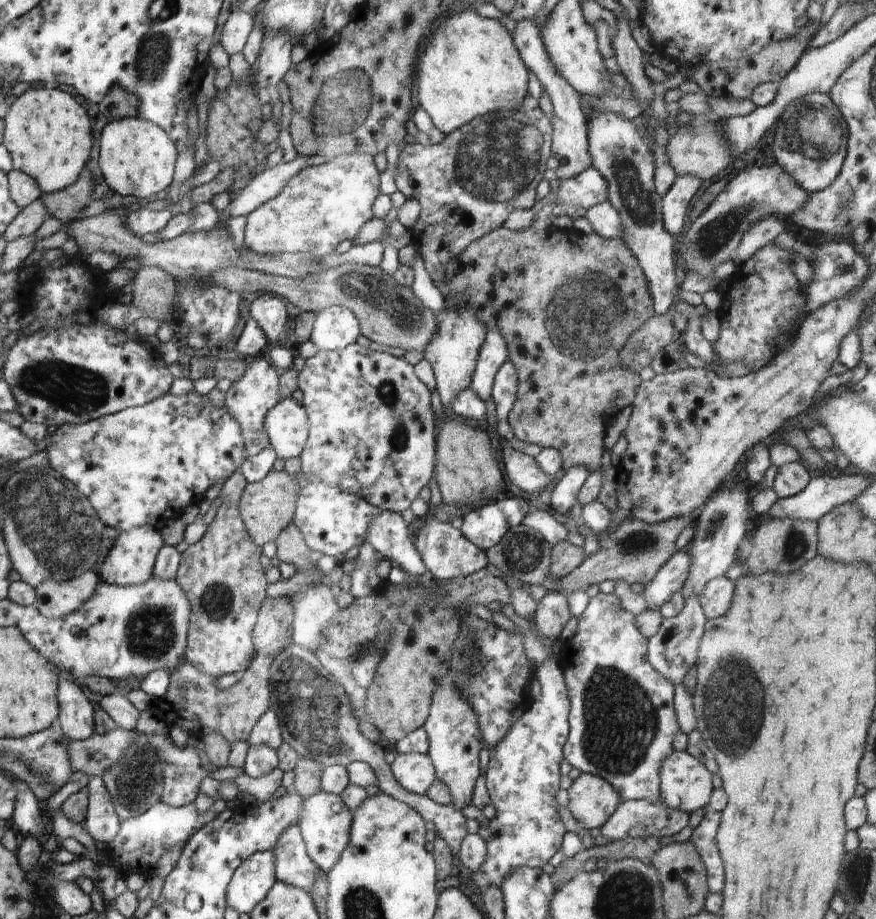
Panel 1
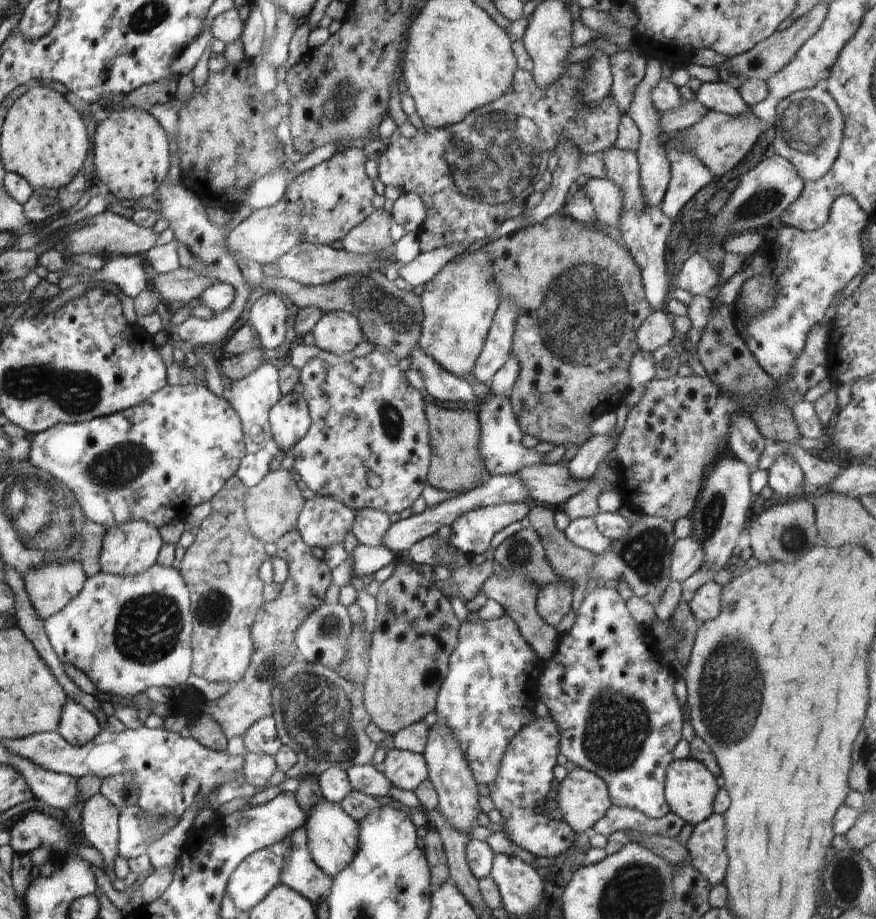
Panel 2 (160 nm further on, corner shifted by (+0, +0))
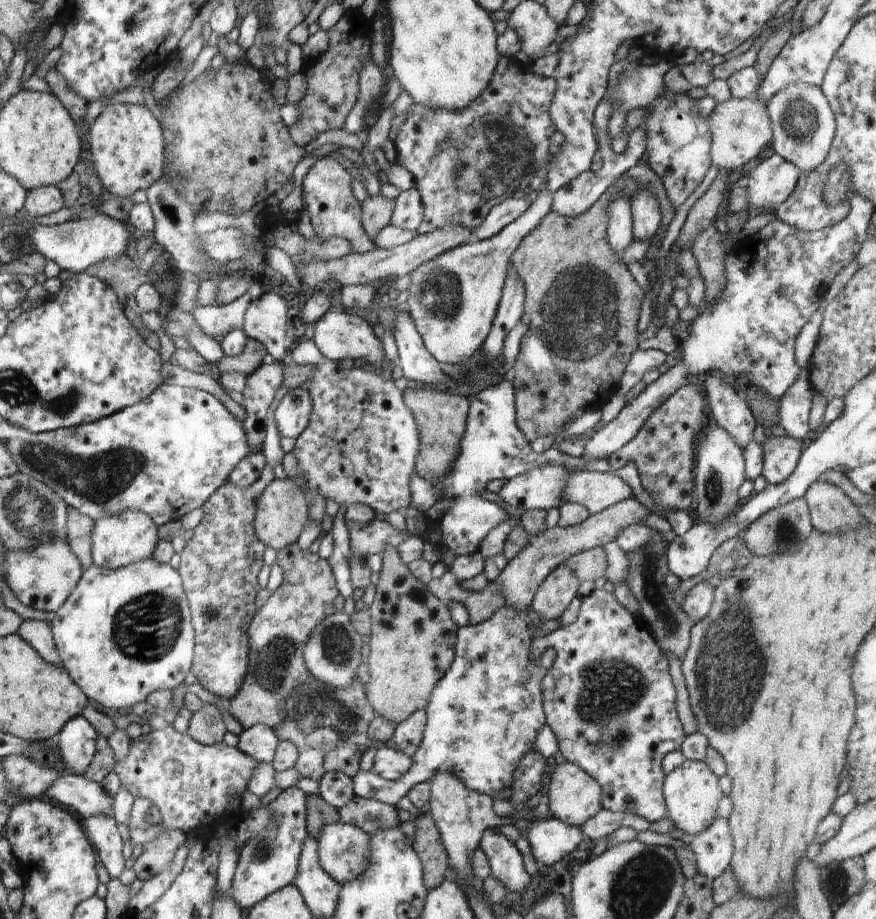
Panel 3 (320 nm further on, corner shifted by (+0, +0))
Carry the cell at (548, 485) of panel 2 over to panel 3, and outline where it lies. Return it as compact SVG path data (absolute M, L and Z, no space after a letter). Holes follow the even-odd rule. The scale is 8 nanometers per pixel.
M576 471L569 478L563 502L585 506L591 514L633 496L632 489L621 477L612 472Z

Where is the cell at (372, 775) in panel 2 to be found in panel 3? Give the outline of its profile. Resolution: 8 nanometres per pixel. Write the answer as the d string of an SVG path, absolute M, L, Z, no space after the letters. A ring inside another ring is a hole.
M504 605L499 608L488 620L481 622L477 625L466 625L460 627L456 633L455 642L455 655L450 665L450 668L446 671L446 674L437 682L437 685L432 689L428 704L425 706L427 714L427 723L424 727L423 737L418 747L418 750L411 756L412 766L408 769L406 774L403 774L398 780L389 781L382 778L381 775L377 775L375 772L370 771L359 771L356 776L352 777L353 780L353 791L356 796L365 799L374 799L393 807L397 806L397 802L402 798L406 797L408 791L418 783L428 783L429 780L436 773L452 773L464 783L465 787L468 787L471 791L476 791L488 796L496 796L500 790L506 790L510 788L513 783L513 774L521 761L521 758L529 752L534 746L535 738L538 736L540 728L545 725L545 712L542 704L542 679L546 676L546 673L552 668L553 662L556 658L554 648L548 647L538 662L532 662L530 660L530 642L535 638L537 630L537 621L540 620L539 616L533 611L532 608L526 609L525 611L519 611L511 606Z

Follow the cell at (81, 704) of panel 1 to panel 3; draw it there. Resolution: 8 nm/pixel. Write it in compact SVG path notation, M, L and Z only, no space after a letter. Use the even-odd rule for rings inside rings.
M83 716L74 717L55 737L60 748L61 760L70 768L73 775L84 775L89 770L97 754L97 738L100 736Z

